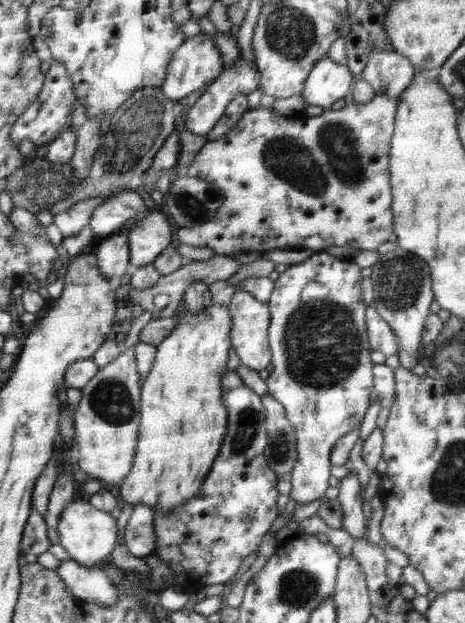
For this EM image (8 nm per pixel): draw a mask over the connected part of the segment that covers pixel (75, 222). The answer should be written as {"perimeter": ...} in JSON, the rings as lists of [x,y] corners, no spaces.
{"perimeter":[[[97,197],[83,201],[77,201],[67,211],[57,213],[53,216],[53,223],[59,229],[59,233],[65,237],[77,235],[85,227],[93,216],[93,209],[99,206],[105,198]]]}

